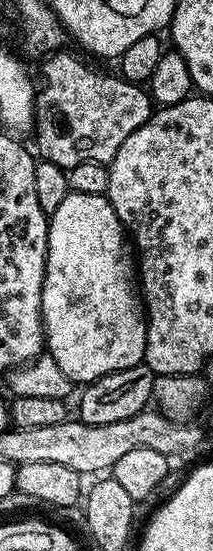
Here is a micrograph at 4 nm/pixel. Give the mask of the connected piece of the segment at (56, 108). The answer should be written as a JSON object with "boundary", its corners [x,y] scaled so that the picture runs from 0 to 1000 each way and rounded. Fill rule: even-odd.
{"boundary":[[[258,94],[192,114],[197,120],[197,156],[174,158],[160,172],[160,234],[150,250],[178,256],[174,278],[192,281],[221,294],[272,299],[296,305],[324,305],[357,298],[394,298],[394,290],[451,290],[455,294],[512,296],[545,283],[545,276],[563,276],[563,261],[582,261],[582,254],[601,254],[601,247],[620,247],[620,240],[638,240],[638,232],[657,232],[657,225],[676,225],[700,218],[714,205],[714,180],[681,162],[643,149],[601,149],[587,142],[549,132],[474,134],[460,127],[437,127],[423,120],[399,120],[366,105],[343,105],[315,94]]]}

